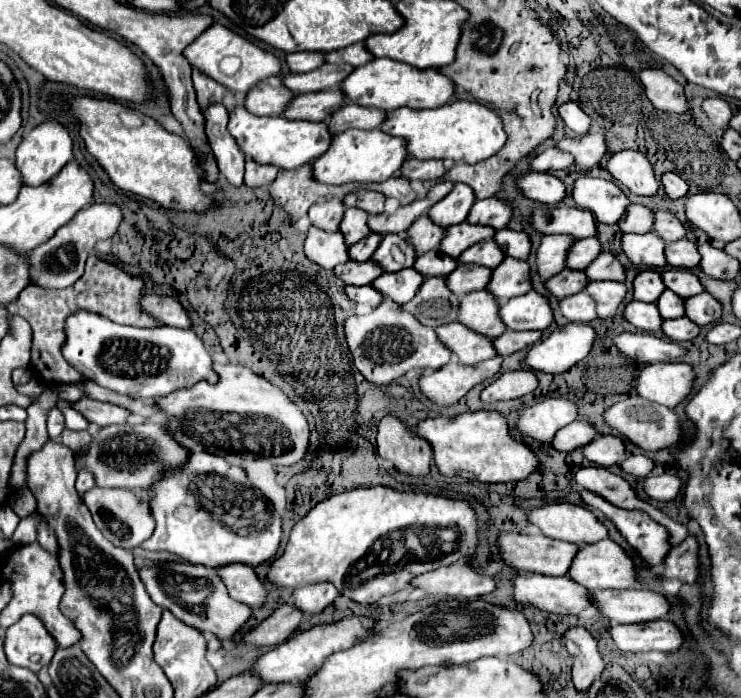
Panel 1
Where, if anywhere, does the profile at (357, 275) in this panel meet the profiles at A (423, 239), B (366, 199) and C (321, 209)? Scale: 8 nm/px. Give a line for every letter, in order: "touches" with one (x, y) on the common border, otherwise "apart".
A: apart
B: apart
C: apart

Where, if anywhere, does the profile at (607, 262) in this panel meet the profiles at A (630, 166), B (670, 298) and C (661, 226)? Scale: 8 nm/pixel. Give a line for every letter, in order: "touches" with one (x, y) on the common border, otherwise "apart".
A: apart
B: apart
C: apart

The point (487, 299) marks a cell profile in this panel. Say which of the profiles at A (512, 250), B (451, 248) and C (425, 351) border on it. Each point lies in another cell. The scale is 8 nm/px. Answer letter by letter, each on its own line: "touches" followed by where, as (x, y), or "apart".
A: apart
B: apart
C: apart

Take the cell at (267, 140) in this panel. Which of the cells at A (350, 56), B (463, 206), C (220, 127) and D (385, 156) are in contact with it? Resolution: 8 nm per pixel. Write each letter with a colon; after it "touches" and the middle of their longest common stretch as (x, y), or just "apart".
A: apart
B: apart
C: touches (234, 138)
D: touches (324, 151)

